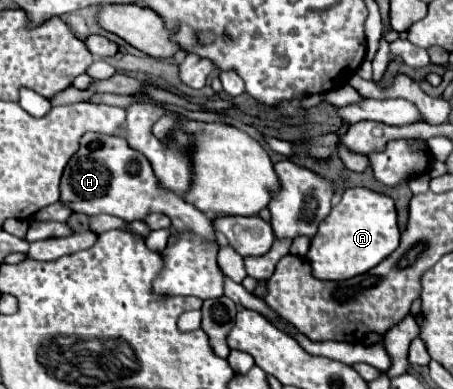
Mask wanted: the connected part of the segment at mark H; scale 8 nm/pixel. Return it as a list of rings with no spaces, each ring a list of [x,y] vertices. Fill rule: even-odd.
[[[85,133],[79,141],[79,151],[71,157],[61,179],[61,201],[75,213],[85,215],[115,215],[123,221],[143,219],[147,213],[165,213],[177,231],[193,231],[201,237],[215,239],[211,219],[195,209],[195,205],[183,201],[183,197],[163,189],[151,169],[151,163],[143,153],[135,153],[123,137]]]

